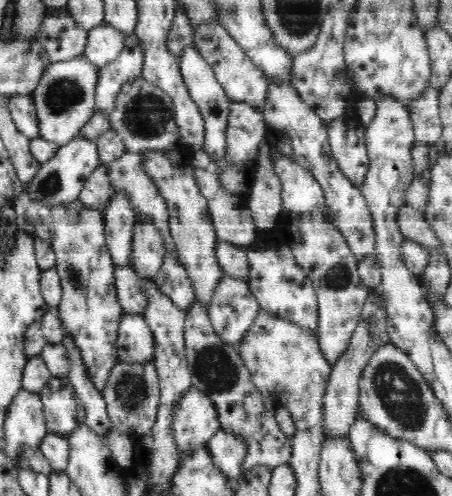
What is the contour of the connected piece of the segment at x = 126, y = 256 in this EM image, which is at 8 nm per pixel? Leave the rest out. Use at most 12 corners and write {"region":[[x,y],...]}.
{"region":[[113,191],[103,214],[113,264],[132,267],[136,213]]}

